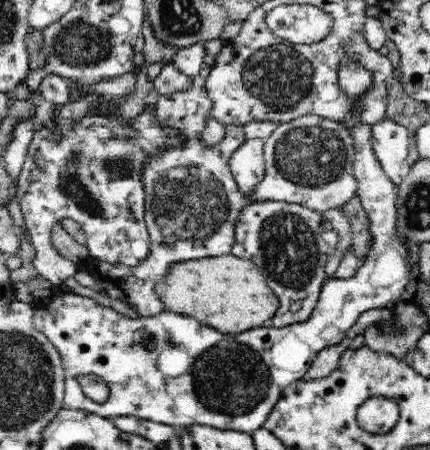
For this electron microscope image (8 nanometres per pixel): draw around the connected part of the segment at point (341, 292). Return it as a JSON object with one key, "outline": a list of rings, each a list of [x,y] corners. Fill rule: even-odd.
{"outline":[[[357,121],[347,126],[355,148],[353,174],[357,181],[356,193],[359,195],[362,210],[369,219],[372,244],[364,262],[361,262],[353,275],[344,279],[325,280],[316,302],[317,306],[314,306],[308,320],[289,324],[285,328],[253,328],[249,332],[229,336],[209,326],[197,324],[195,318],[179,316],[175,312],[163,311],[155,316],[129,318],[78,294],[59,292],[51,298],[37,299],[33,324],[35,329],[43,333],[55,346],[65,369],[63,407],[76,408],[105,419],[135,416],[178,429],[203,425],[251,434],[264,427],[265,420],[268,420],[284,388],[304,379],[317,359],[317,354],[320,354],[323,348],[339,344],[345,338],[346,332],[357,322],[358,316],[369,309],[387,307],[387,304],[395,302],[401,294],[405,294],[407,284],[411,280],[413,263],[409,260],[409,249],[405,245],[409,238],[398,230],[395,192],[397,185],[385,174],[372,148],[373,125]],[[89,374],[99,376],[109,388],[106,402],[97,403],[83,393],[77,378]]]}

